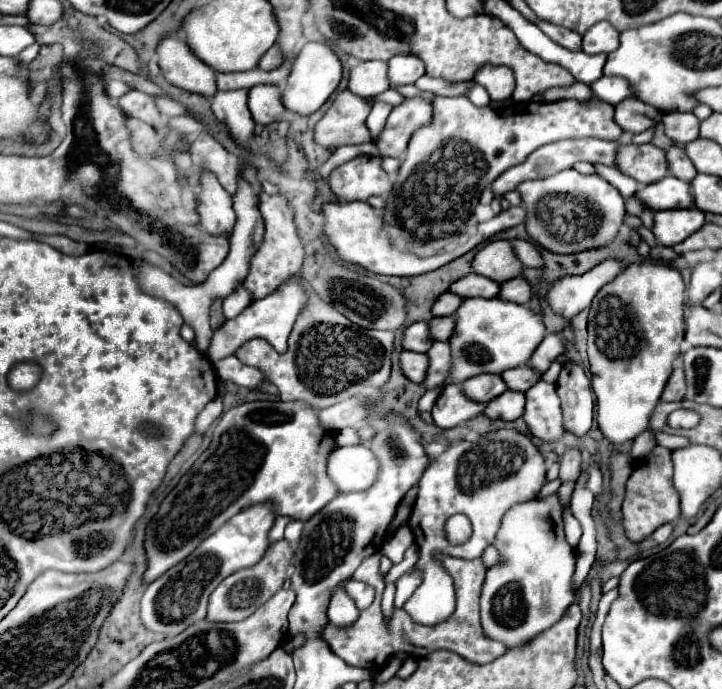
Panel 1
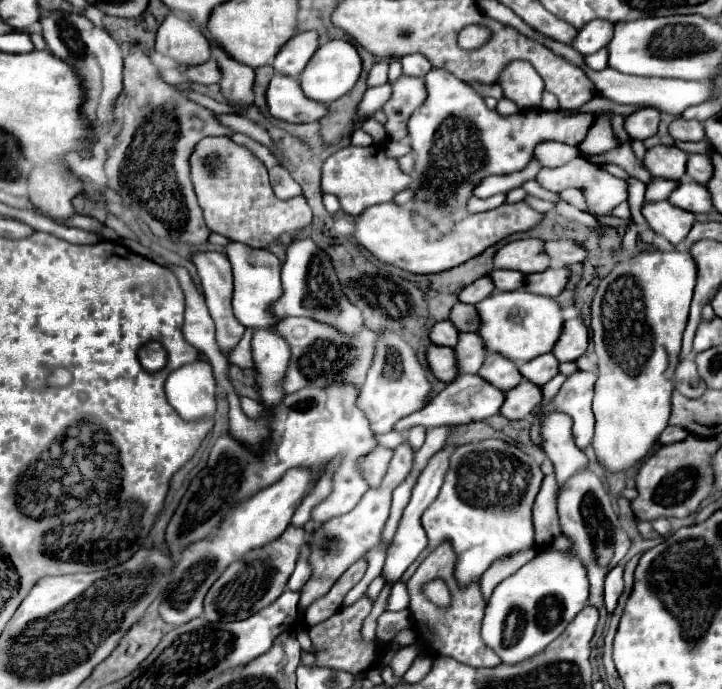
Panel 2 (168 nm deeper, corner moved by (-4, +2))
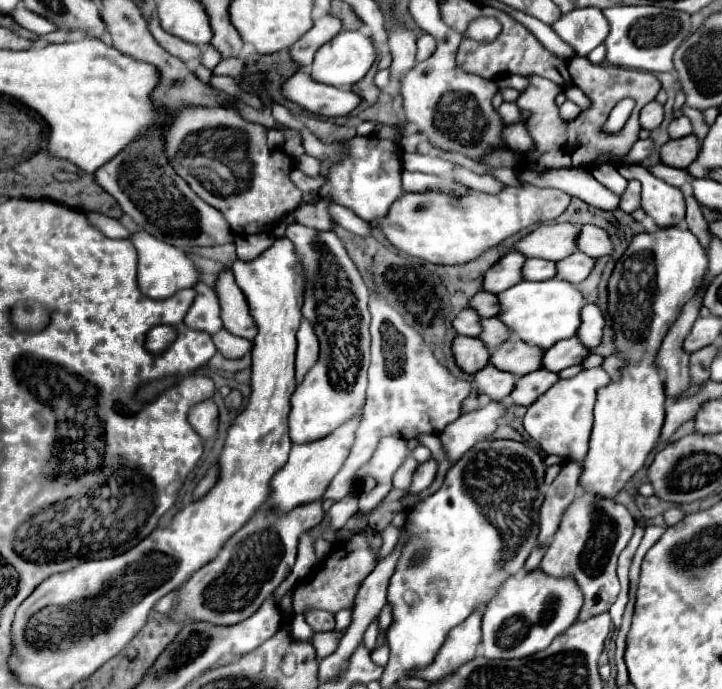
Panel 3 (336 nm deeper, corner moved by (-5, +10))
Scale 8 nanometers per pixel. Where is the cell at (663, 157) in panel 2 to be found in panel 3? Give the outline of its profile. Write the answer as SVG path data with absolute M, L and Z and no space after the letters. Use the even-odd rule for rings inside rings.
M689 134L679 140L669 140L667 144L661 146L661 160L667 166L675 168L687 168L699 154L701 142L697 136Z

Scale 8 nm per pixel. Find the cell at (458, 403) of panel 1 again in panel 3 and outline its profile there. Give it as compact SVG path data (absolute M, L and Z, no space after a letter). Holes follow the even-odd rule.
M487 364L487 368L483 368L483 372L477 372L473 376L473 382L477 384L479 394L489 396L491 400L505 400L511 394L511 390L515 388L515 376L511 372L497 370L491 364Z

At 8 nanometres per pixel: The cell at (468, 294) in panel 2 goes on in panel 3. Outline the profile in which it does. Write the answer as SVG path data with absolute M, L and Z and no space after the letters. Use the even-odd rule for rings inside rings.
M509 252L499 260L495 266L489 268L485 280L483 280L483 290L489 290L493 294L499 294L523 280L521 268L525 264L525 256L521 252Z

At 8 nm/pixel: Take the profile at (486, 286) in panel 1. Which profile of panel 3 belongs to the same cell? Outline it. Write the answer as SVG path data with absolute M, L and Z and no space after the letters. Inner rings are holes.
M529 258L523 266L523 278L525 280L549 280L557 276L557 266L551 260L541 258Z

